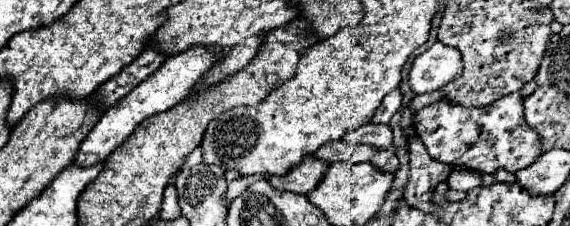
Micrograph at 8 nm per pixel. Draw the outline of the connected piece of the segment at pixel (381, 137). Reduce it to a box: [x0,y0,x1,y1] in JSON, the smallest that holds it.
[345,123,393,149]

